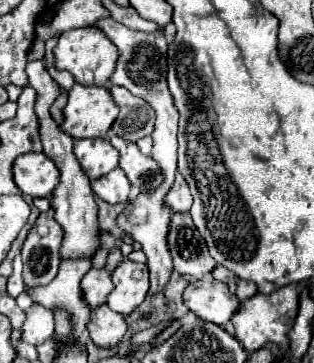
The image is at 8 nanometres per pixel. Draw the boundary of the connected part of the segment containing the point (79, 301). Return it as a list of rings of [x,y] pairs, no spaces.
[[[85,258],[85,262],[61,262],[55,280],[47,286],[29,288],[29,294],[35,302],[45,308],[65,306],[69,314],[73,314],[73,322],[77,322],[77,338],[85,332],[89,320],[89,308],[85,306],[85,298],[81,298],[80,282],[83,274],[93,266],[93,258]]]

